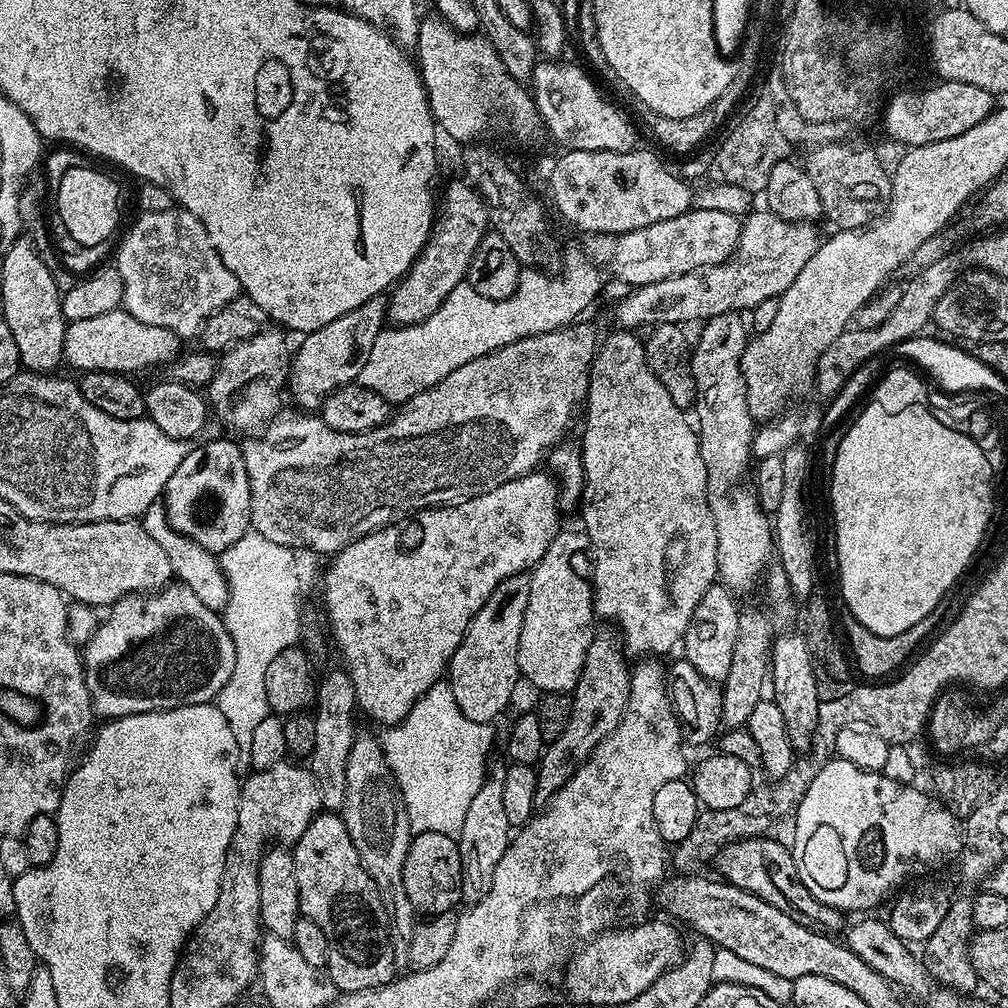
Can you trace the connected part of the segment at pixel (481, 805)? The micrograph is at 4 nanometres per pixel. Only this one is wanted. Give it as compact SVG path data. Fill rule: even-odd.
M503 763L491 765L490 771L484 777L484 784L474 794L470 806L466 810L466 819L462 821L462 830L458 837L460 846L460 861L462 862L461 901L471 906L478 903L492 888L494 882L494 866L506 854L510 839L510 825L506 818L506 809L502 803L502 782L504 781Z

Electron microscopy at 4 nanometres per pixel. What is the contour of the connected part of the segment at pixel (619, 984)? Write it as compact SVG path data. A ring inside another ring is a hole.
M648 920L633 928L613 926L591 937L581 947L585 948L580 952L580 961L572 965L569 963L563 969L564 988L568 991L569 998L580 1004L626 1006L634 998L638 998L638 994L654 986L654 982L662 978L662 974L680 963L686 952L685 941L680 941L681 929L675 923L664 920Z

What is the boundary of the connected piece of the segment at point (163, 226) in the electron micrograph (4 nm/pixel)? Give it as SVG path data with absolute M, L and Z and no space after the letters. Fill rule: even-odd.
M173 206L170 210L140 212L137 217L132 229L125 234L124 241L119 241L114 252L114 267L122 278L124 311L146 326L163 326L181 338L199 337L204 331L204 325L211 320L214 313L225 308L235 296L241 295L238 278L230 274L218 250L210 242L202 222L198 222L194 214L185 212L179 206Z

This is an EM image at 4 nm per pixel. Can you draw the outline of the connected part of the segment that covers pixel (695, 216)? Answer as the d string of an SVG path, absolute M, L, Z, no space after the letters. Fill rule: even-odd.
M693 207L678 218L666 218L633 232L593 235L589 239L592 241L588 244L588 252L597 265L603 266L609 273L612 271L622 283L639 286L662 282L662 278L674 278L674 274L723 264L736 251L741 227L739 216L731 216L722 210Z

